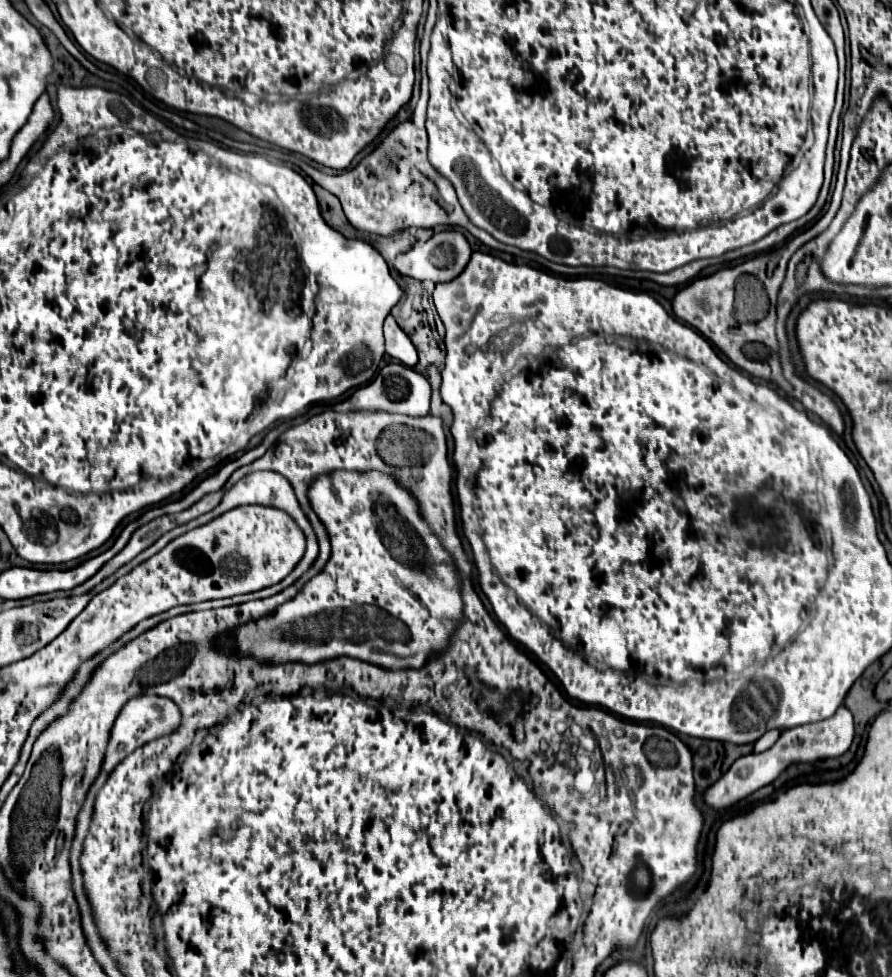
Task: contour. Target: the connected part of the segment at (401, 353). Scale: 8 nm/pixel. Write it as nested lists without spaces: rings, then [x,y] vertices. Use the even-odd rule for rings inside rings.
[[[392,315],[384,321],[384,337],[386,337],[386,353],[398,361],[402,361],[408,367],[414,367],[418,363],[418,353],[408,335],[398,327]]]

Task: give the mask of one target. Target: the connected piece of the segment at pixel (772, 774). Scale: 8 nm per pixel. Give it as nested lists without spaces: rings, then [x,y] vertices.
[[[840,707],[832,719],[824,719],[820,723],[812,723],[812,725],[800,725],[796,729],[786,729],[780,733],[780,739],[764,753],[750,753],[746,757],[740,757],[704,795],[706,803],[716,807],[716,809],[724,809],[744,797],[748,797],[750,793],[754,793],[756,789],[770,785],[786,767],[790,767],[792,763],[812,763],[818,759],[828,759],[828,757],[840,757],[844,755],[854,739],[854,721],[852,721],[852,713],[846,707]]]

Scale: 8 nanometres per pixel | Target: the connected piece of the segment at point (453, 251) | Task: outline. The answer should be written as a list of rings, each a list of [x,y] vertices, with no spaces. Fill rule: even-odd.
[[[450,229],[450,231],[440,231],[440,233],[434,233],[432,239],[428,239],[426,243],[418,245],[416,249],[408,251],[408,253],[402,253],[396,257],[396,263],[394,267],[402,273],[402,275],[408,275],[408,277],[414,277],[418,281],[433,281],[434,283],[448,283],[452,279],[456,279],[464,267],[468,265],[470,261],[470,255],[472,255],[472,249],[470,249],[470,243],[468,239],[464,237],[464,233],[456,231],[456,229]]]

